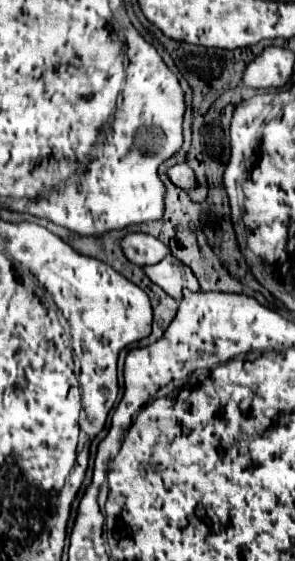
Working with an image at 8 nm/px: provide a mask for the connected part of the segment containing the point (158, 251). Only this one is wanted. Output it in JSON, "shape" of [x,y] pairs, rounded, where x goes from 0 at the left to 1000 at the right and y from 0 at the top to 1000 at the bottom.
{"shape":[[[437,415],[410,437],[417,437],[431,462],[444,462],[464,472],[539,469],[546,462],[559,462],[580,451],[559,433],[546,433],[539,426],[525,426],[512,419],[492,419],[492,415]]]}

